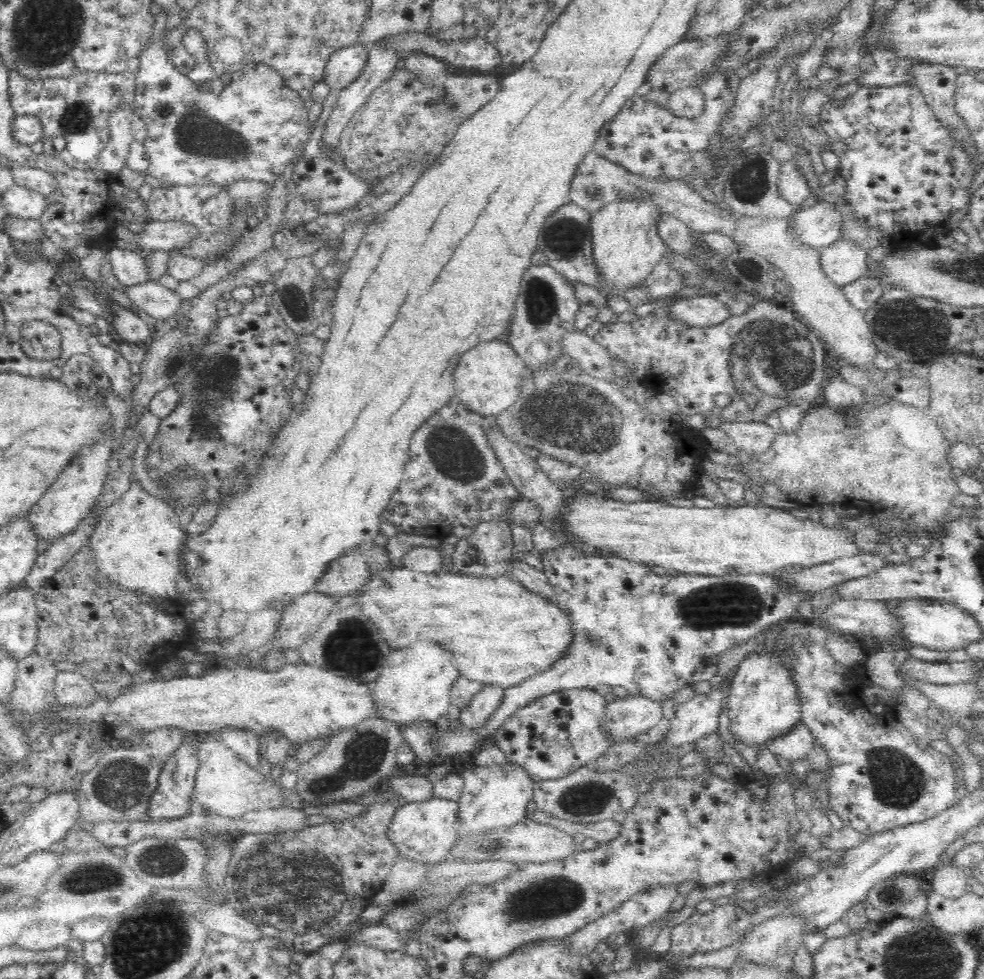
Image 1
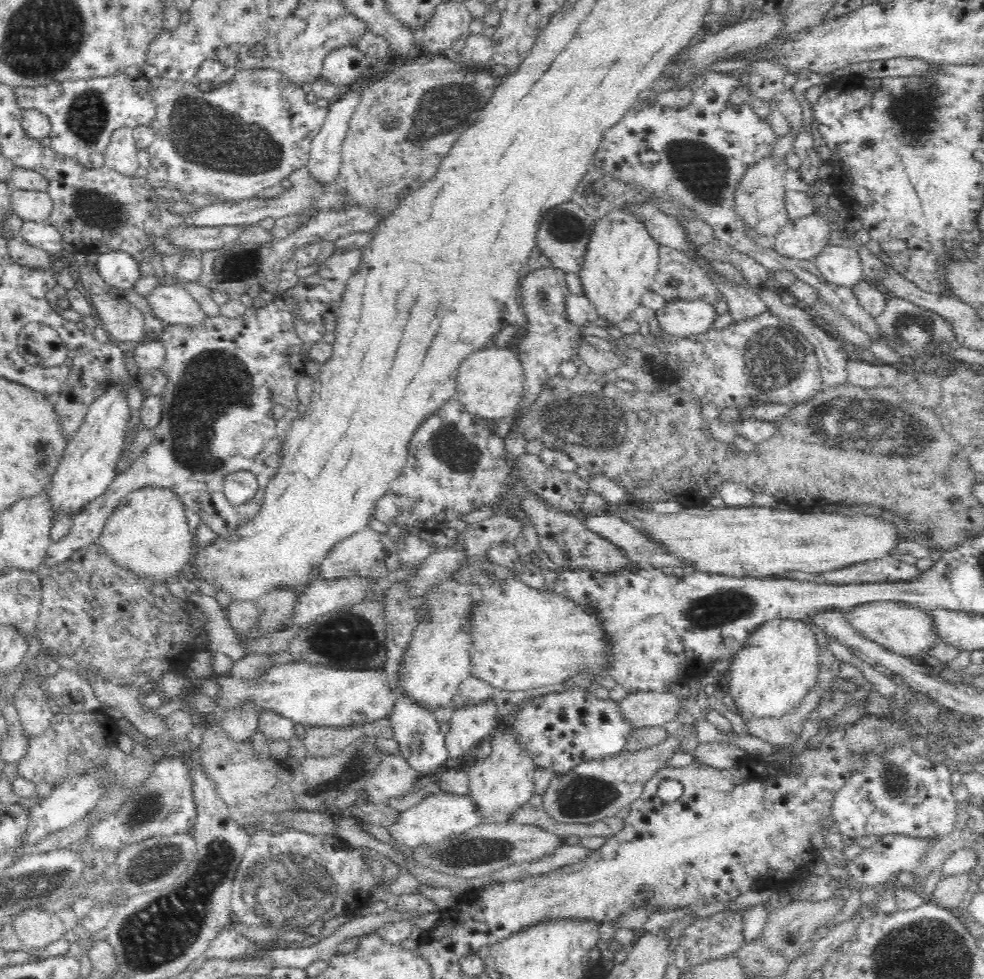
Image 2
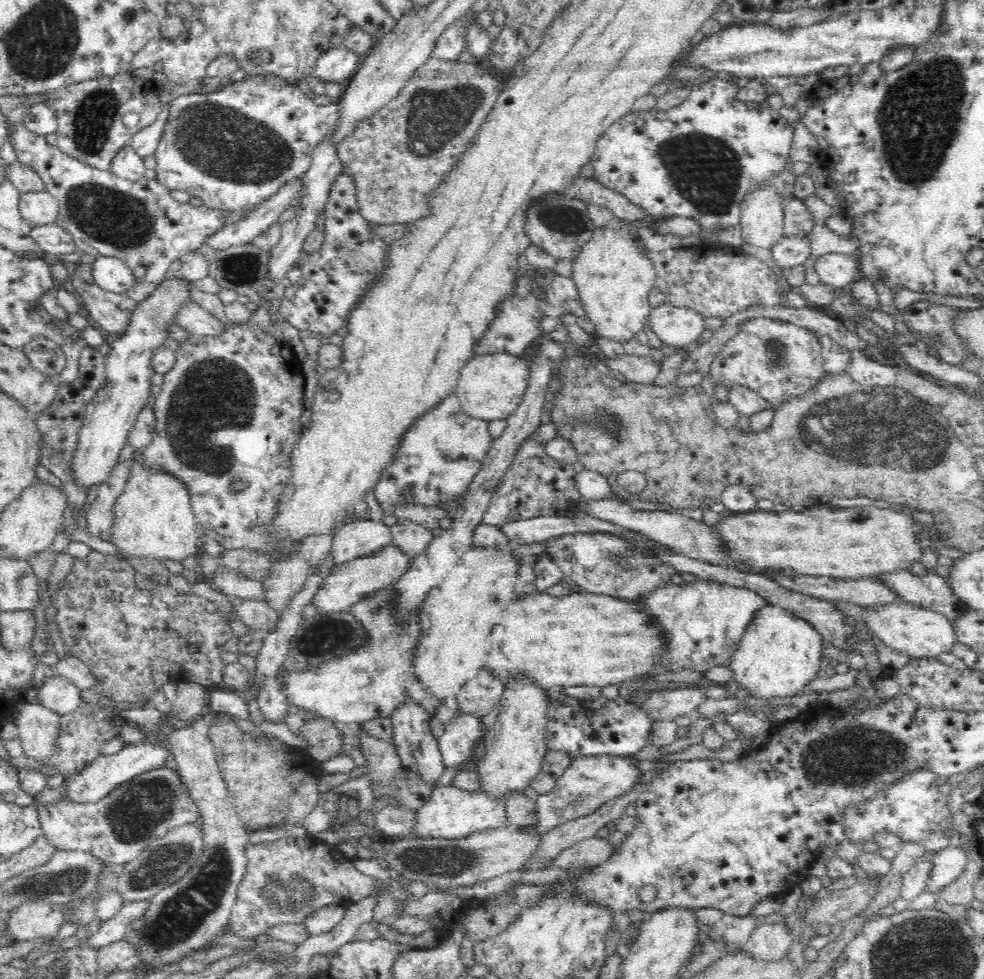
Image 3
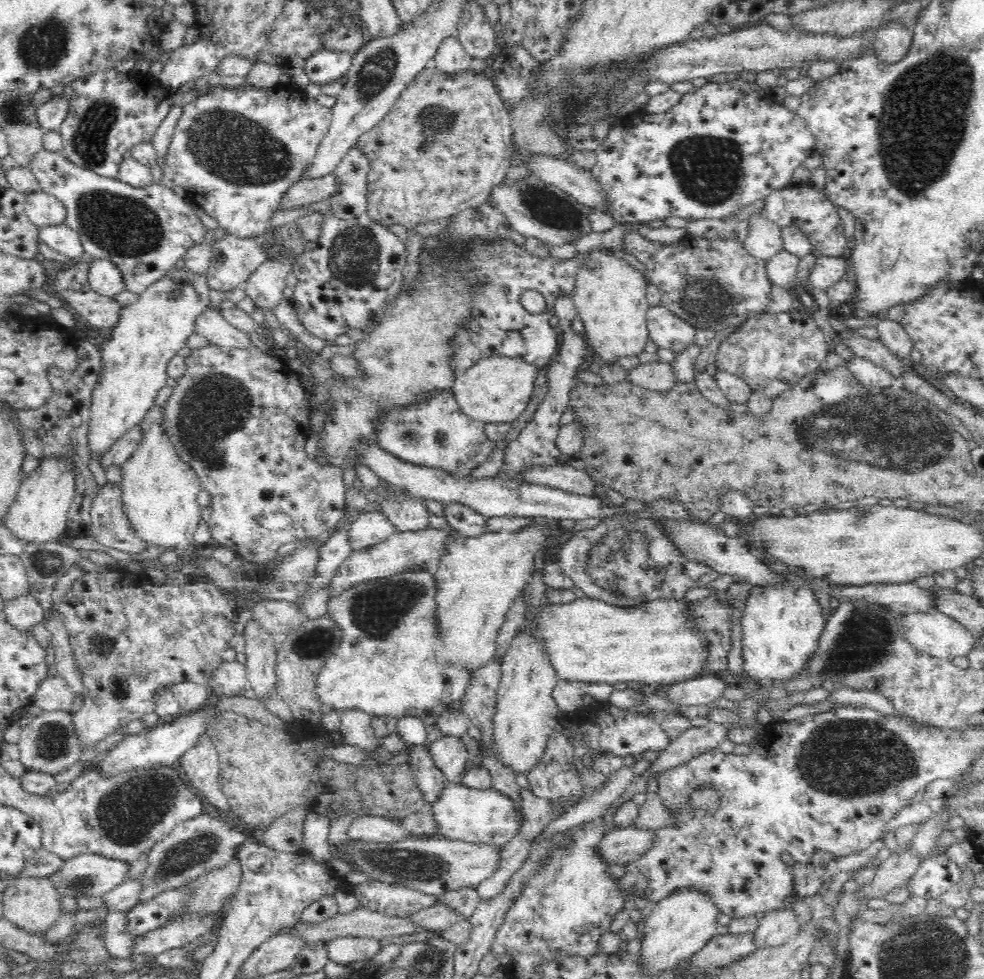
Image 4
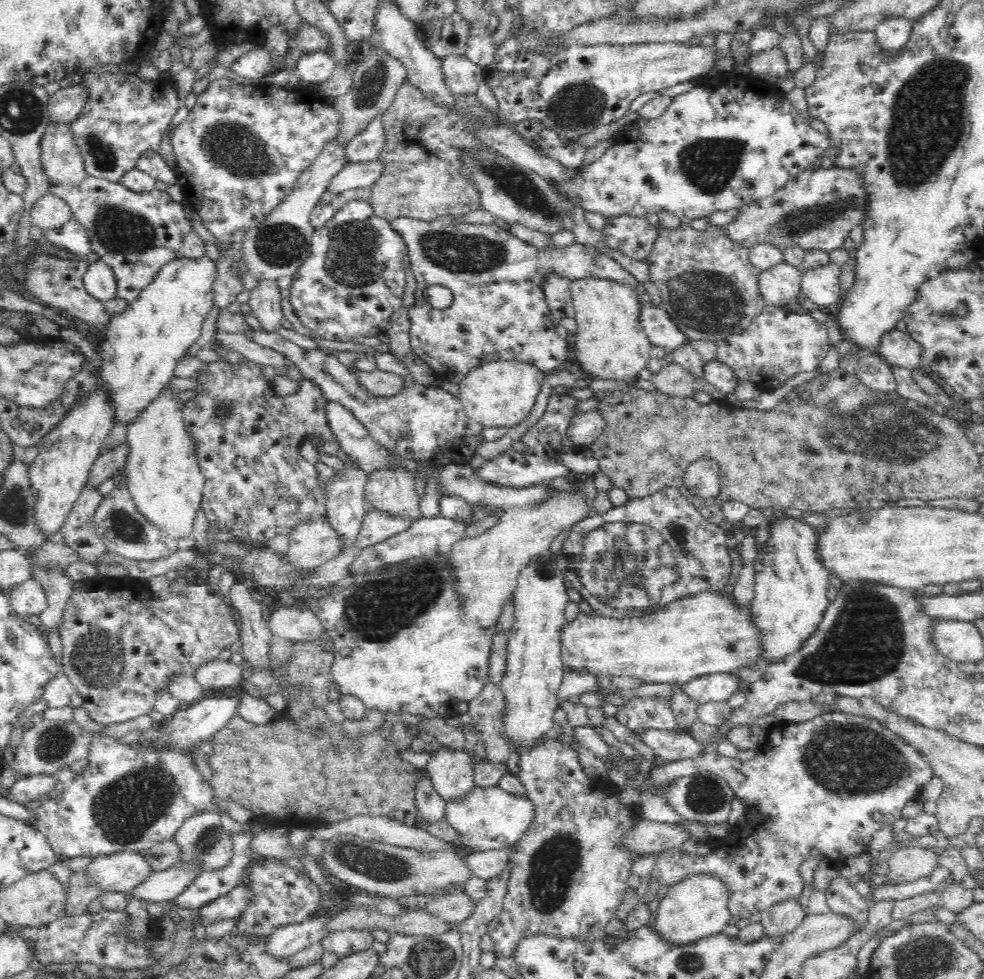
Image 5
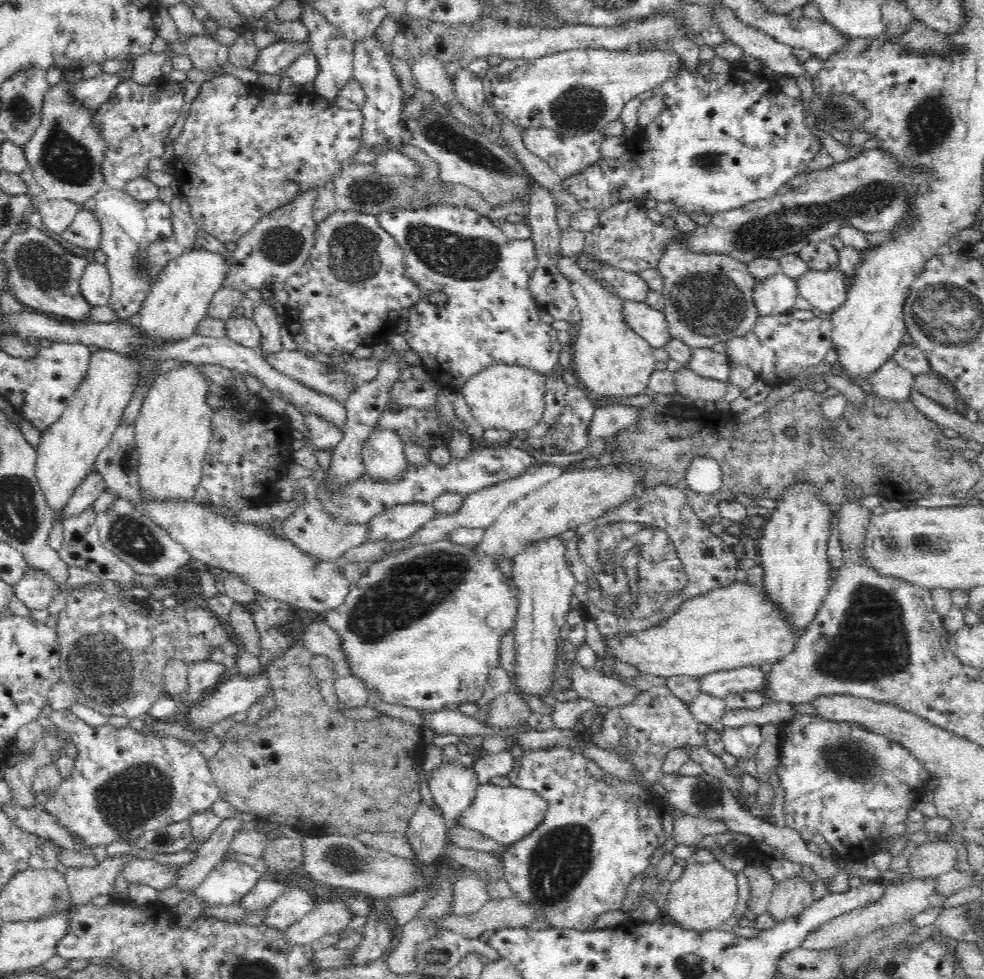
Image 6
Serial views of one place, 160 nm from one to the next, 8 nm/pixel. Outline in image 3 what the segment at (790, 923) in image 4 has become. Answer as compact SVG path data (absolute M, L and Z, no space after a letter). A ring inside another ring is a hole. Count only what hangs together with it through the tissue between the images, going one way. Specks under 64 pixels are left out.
M762 922L754 929L740 951L748 953L752 958L772 963L787 956L791 943L791 936L785 924Z

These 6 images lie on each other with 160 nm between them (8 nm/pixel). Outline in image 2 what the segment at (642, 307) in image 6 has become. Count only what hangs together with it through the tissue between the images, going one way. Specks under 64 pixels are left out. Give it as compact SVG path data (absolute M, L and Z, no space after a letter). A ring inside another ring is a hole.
M702 299L689 300L689 301L668 301L666 305L656 311L656 323L660 324L660 328L664 331L670 331L674 335L690 336L693 334L706 332L714 320L718 318L714 305Z

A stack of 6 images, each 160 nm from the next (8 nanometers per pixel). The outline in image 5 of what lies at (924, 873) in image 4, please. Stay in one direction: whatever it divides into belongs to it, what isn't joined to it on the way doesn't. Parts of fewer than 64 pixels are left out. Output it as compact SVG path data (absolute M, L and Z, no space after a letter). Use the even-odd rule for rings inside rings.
M936 865L931 873L904 884L888 884L875 886L872 880L872 902L882 899L894 899L895 901L913 896L922 896L928 892L938 892L953 884L953 874L950 869L942 865Z

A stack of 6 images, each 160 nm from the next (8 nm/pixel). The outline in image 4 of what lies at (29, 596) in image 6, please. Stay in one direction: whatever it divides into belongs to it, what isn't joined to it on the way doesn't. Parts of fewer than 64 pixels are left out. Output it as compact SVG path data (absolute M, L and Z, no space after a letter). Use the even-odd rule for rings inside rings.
M30 593L6 602L5 613L10 627L24 633L46 620L46 612Z

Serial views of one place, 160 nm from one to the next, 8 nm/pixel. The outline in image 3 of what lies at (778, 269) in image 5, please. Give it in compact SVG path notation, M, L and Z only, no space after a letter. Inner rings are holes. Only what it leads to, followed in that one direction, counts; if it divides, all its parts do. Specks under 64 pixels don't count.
M808 234L784 235L770 249L776 265L781 269L802 265L808 260L808 256L812 254Z

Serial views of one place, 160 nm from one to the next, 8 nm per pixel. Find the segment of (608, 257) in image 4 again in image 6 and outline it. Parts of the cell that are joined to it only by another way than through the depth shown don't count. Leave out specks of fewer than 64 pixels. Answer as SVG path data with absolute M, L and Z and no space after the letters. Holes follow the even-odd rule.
M562 251L560 255L562 258L556 263L570 282L570 289L581 314L580 330L573 345L572 362L576 366L575 374L584 386L588 390L594 390L600 399L630 398L644 394L657 360L650 343L626 321L625 299L596 280L590 279L588 274L575 266L575 259L565 256Z

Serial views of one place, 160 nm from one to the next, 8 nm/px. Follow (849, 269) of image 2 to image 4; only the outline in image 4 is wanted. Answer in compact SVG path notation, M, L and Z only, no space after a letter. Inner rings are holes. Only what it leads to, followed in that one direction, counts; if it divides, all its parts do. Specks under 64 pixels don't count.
M819 256L812 267L809 280L804 287L814 287L824 291L847 277L848 260L841 256Z

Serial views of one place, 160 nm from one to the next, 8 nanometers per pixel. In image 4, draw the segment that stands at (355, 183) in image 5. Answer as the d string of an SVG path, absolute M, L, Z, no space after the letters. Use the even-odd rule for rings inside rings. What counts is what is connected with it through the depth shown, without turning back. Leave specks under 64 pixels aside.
M332 173L318 178L302 176L288 187L287 192L282 195L280 202L276 205L275 212L300 208L300 206L330 198L338 185Z

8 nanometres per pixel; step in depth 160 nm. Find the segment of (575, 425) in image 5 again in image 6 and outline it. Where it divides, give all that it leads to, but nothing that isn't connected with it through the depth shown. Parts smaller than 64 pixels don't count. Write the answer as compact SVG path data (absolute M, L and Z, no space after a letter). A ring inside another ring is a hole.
M612 404L596 407L587 428L587 438L600 440L600 438L612 437L622 428L633 423L636 415L637 409L632 405Z

